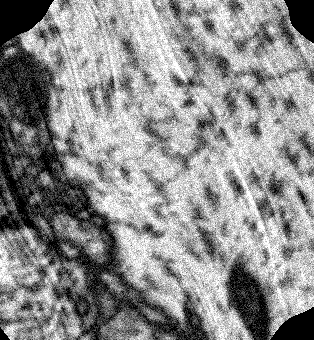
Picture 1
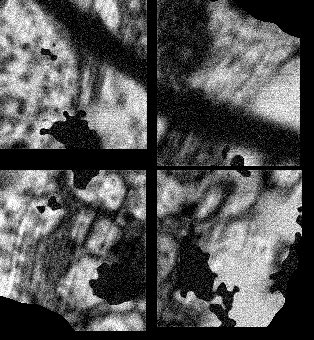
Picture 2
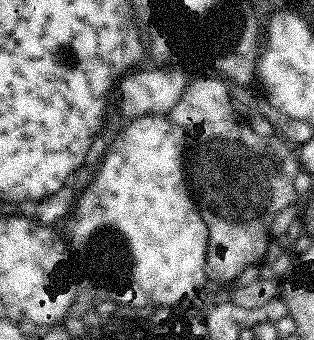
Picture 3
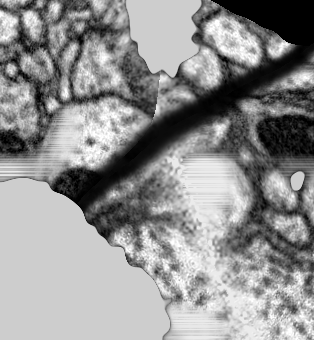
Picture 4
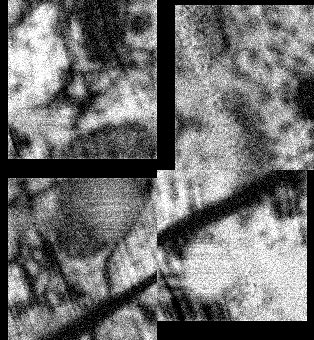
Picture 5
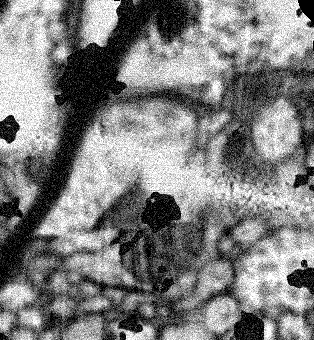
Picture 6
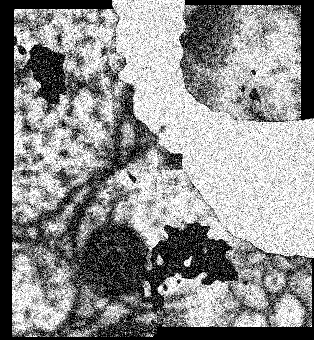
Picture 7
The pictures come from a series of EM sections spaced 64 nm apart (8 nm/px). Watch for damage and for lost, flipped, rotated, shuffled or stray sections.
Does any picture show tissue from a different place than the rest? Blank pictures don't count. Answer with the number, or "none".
1

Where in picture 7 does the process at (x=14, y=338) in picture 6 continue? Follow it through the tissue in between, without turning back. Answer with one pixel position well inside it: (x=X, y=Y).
(x=253, y=296)

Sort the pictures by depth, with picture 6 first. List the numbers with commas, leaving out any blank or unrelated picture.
6, 5, 2, 3, 4, 7

